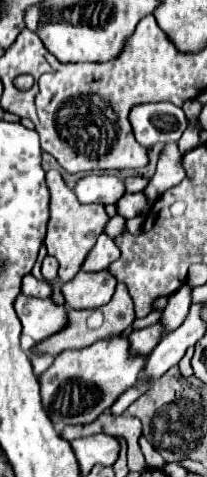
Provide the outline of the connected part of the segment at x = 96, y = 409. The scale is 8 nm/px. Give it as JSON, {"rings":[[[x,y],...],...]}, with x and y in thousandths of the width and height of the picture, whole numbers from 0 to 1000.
{"rings":[[[546,704],[391,734],[304,734],[275,742],[256,763],[188,788],[208,855],[227,860],[256,893],[295,901],[324,889],[449,885],[565,839],[585,822],[652,809],[691,776],[691,755],[691,746],[623,746],[604,704]]]}

